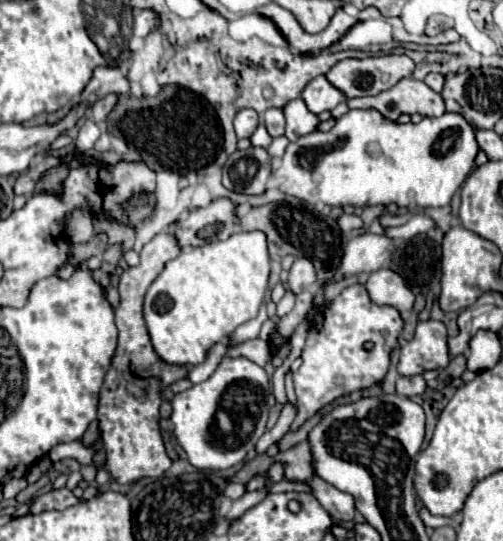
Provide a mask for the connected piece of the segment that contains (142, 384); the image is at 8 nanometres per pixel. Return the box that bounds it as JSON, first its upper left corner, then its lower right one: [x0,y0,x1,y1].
[97,227,187,483]

